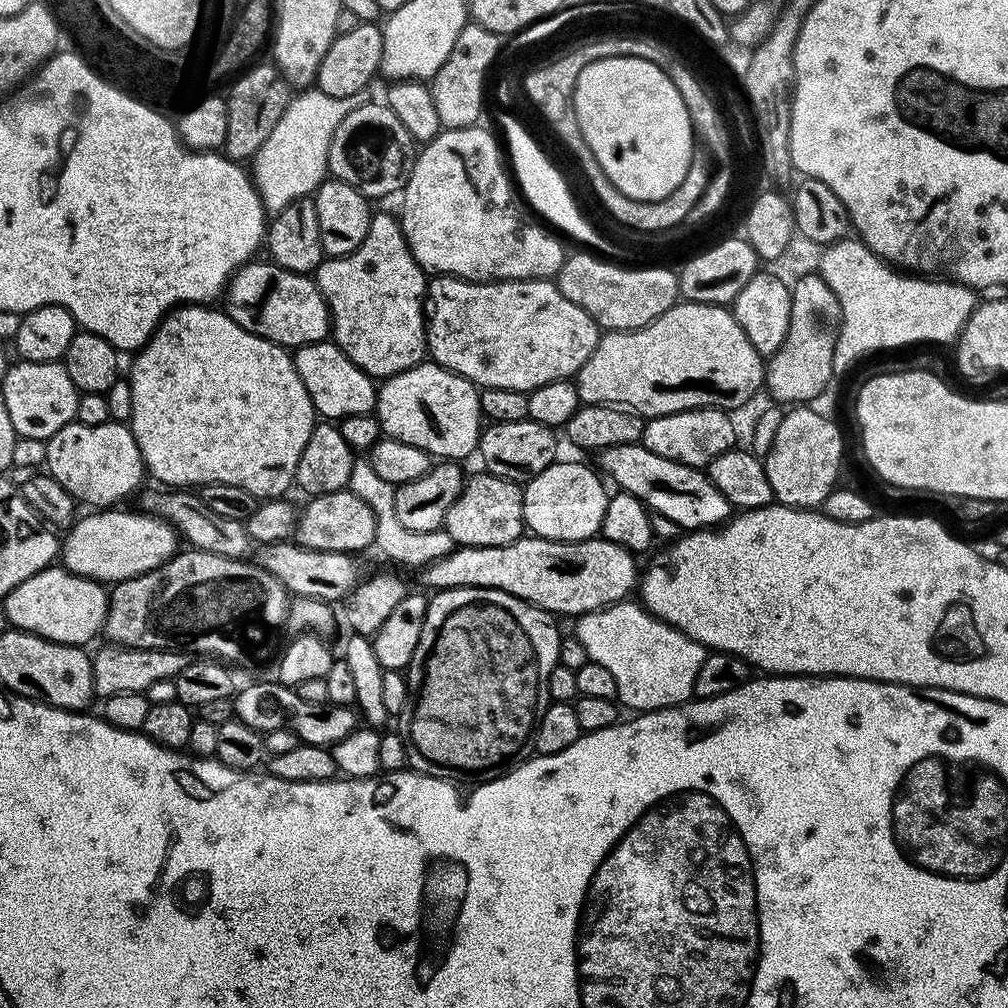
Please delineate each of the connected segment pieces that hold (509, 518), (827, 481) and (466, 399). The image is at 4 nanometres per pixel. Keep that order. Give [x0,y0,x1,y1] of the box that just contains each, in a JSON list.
[[443,470,525,547],[763,406,844,509],[374,362,482,462]]

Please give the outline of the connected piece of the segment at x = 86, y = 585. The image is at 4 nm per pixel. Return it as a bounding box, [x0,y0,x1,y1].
[2,566,109,646]

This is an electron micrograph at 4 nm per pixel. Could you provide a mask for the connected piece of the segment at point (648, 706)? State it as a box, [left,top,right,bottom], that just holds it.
[574,603,709,713]

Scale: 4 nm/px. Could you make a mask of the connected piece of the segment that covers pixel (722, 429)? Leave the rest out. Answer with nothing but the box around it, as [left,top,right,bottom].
[642,408,737,469]

